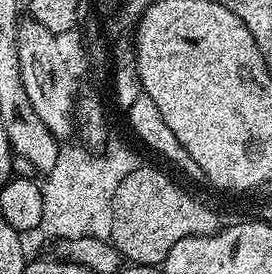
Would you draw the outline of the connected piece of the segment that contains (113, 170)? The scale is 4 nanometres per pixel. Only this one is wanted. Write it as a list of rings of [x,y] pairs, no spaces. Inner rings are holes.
[[[119,143],[113,144],[104,155],[90,155],[79,147],[64,146],[57,157],[57,165],[46,172],[47,183],[42,184],[45,209],[41,213],[38,234],[44,235],[48,241],[73,237],[110,240],[117,185],[125,181],[136,165],[134,153]]]

